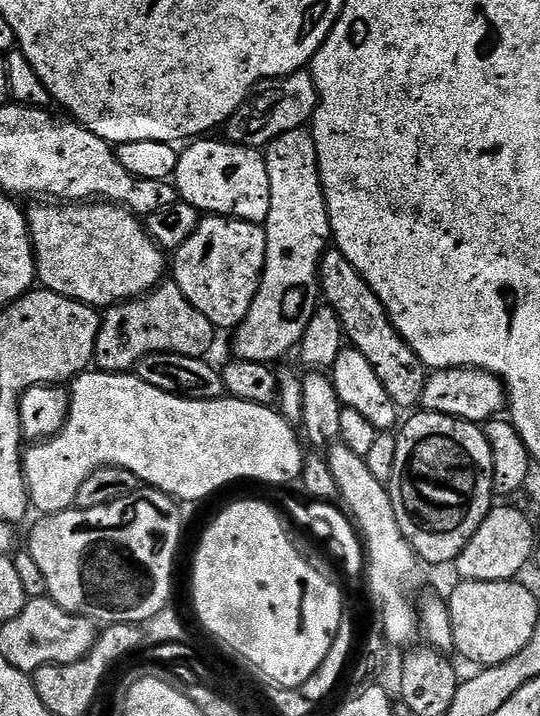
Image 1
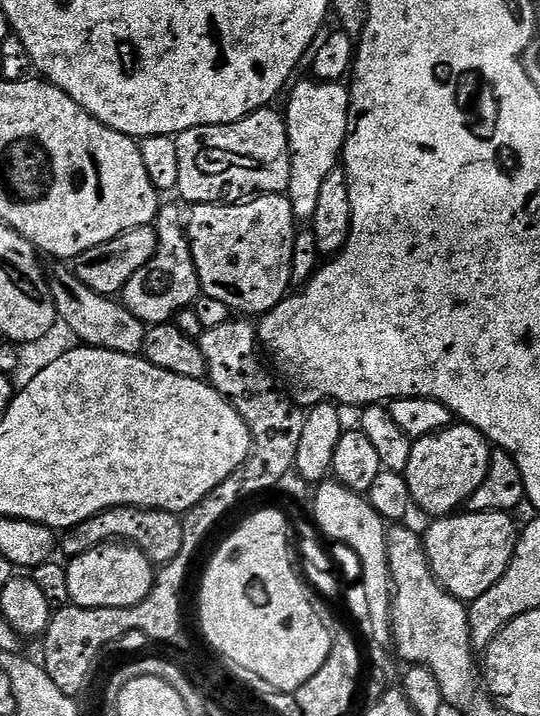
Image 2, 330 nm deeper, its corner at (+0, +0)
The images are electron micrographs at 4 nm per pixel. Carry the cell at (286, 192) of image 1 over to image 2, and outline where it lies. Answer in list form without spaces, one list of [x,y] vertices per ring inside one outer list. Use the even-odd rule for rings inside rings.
[[[297,79],[291,85],[287,93],[288,109],[283,109],[282,112],[290,142],[290,182],[286,195],[292,207],[293,217],[300,222],[311,221],[318,206],[322,182],[326,182],[326,174],[333,172],[341,163],[344,143],[348,137],[350,110],[348,88],[343,83],[307,79]]]

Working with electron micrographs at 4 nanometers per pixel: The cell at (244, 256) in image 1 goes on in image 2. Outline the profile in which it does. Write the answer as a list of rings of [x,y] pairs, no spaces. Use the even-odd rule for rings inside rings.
[[[260,194],[247,202],[229,202],[227,204],[194,204],[186,216],[186,227],[188,230],[188,241],[192,251],[192,261],[198,270],[200,279],[201,293],[212,300],[217,300],[220,304],[225,304],[228,308],[233,308],[233,313],[247,314],[249,317],[256,318],[261,314],[269,312],[274,306],[278,306],[285,296],[289,295],[291,285],[291,256],[294,254],[295,238],[298,231],[297,221],[292,214],[292,207],[284,194]]]

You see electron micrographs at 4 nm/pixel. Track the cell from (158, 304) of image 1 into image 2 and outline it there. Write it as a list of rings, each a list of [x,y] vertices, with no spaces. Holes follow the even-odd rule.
[[[165,203],[154,221],[156,229],[156,249],[154,258],[126,282],[122,293],[122,303],[139,318],[145,326],[166,324],[175,321],[183,308],[188,308],[201,295],[198,270],[192,261],[192,251],[188,241],[185,217],[174,205]]]

